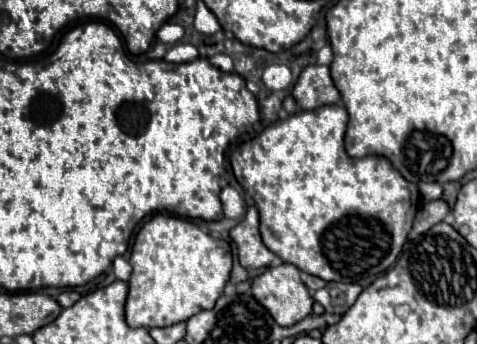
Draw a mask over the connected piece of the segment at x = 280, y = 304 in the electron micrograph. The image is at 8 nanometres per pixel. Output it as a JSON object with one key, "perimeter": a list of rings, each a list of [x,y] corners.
{"perimeter":[[[284,263],[278,267],[268,267],[260,277],[256,277],[252,281],[252,295],[258,297],[260,305],[266,305],[266,309],[270,311],[274,321],[278,321],[278,325],[282,325],[282,327],[292,327],[294,323],[312,315],[314,299],[310,295],[310,291],[306,289],[306,285],[302,283],[300,271],[290,263]]]}

